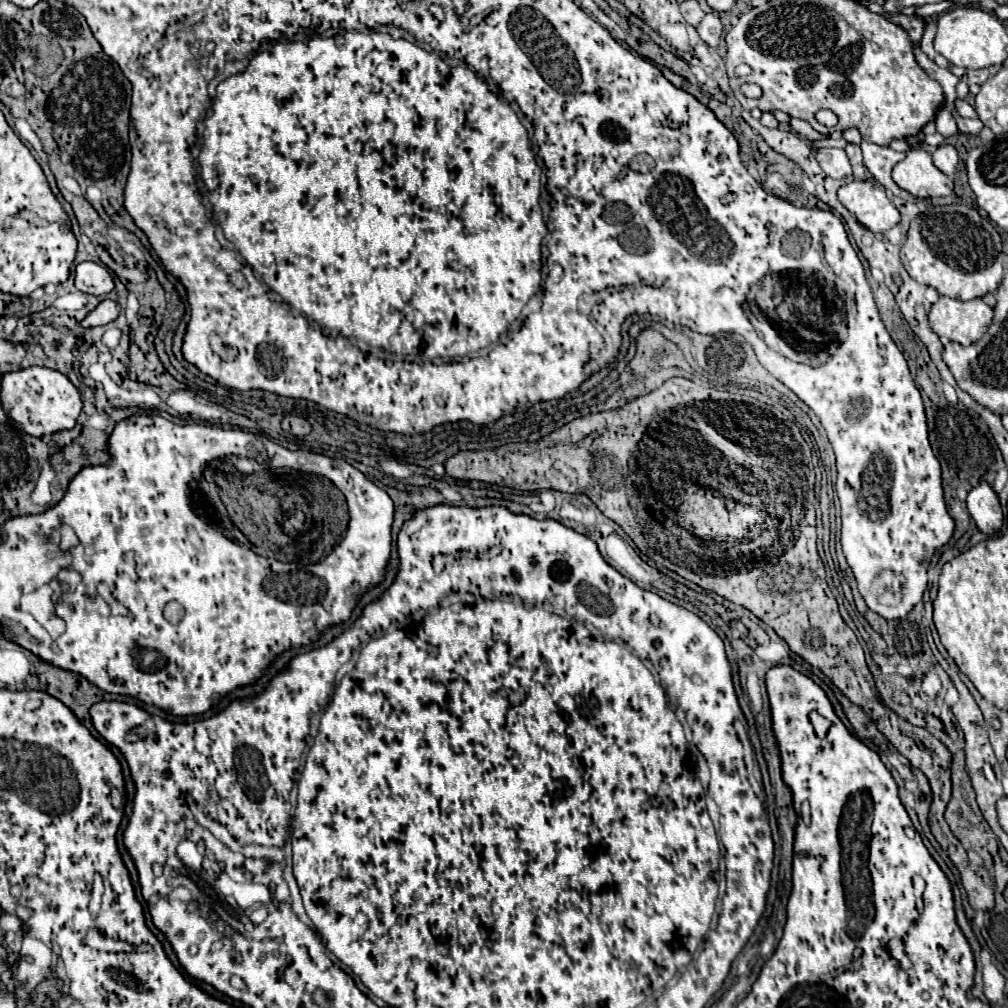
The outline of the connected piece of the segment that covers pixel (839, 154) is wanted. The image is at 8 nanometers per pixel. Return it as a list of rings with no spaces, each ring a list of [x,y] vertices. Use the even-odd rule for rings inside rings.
[[[830,147],[818,149],[816,159],[818,159],[822,171],[832,179],[844,179],[844,177],[852,175],[852,165],[850,165],[844,149],[830,149]]]

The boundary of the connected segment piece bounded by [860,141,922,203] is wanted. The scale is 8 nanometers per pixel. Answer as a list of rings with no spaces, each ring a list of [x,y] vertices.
[[[862,141],[862,153],[864,153],[864,165],[866,169],[874,175],[874,179],[884,185],[892,195],[904,199],[904,201],[910,201],[910,203],[920,203],[922,199],[920,197],[914,197],[910,195],[908,191],[900,189],[894,181],[892,181],[892,169],[896,163],[902,161],[906,153],[894,151],[890,147],[874,145],[874,143],[868,143],[868,141]]]

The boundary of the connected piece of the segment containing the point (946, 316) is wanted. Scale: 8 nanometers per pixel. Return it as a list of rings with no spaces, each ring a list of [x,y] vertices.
[[[940,297],[930,313],[930,327],[938,337],[948,337],[960,345],[970,345],[978,341],[992,323],[992,307],[982,299],[958,301],[950,297]]]

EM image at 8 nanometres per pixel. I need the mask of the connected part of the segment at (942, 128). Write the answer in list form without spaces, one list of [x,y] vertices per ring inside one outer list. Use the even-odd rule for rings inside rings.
[[[942,109],[938,115],[936,115],[936,129],[944,135],[944,137],[950,137],[954,135],[958,129],[956,129],[956,119],[952,117],[950,109]]]

